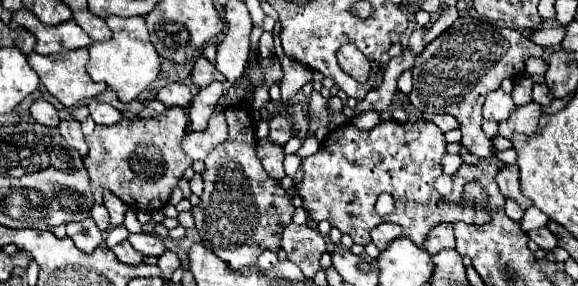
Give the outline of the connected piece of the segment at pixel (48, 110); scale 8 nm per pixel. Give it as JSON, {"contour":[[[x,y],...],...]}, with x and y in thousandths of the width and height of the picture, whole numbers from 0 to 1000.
{"contour":[[[64,350],[64,357],[54,371],[54,406],[57,406],[67,434],[85,441],[85,448],[99,448],[99,434],[102,434],[99,385],[95,385],[92,364],[85,364],[81,350]]]}

